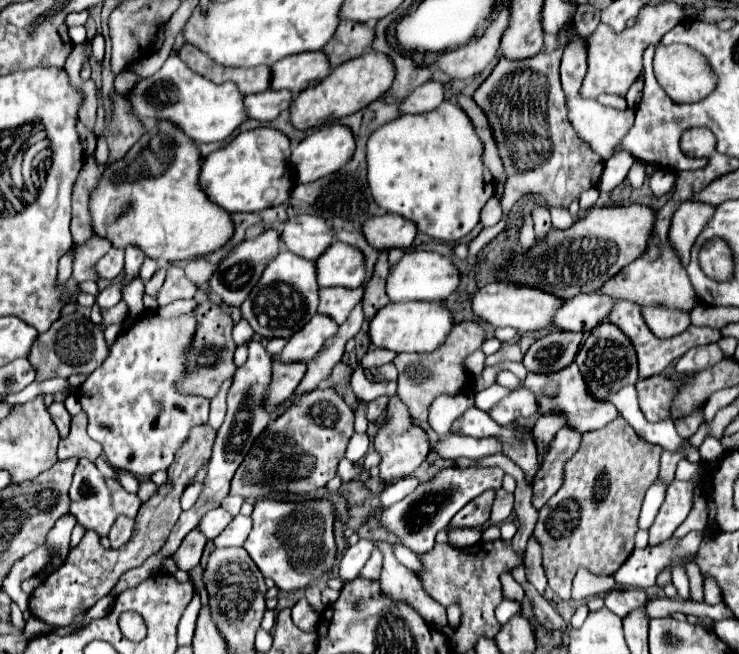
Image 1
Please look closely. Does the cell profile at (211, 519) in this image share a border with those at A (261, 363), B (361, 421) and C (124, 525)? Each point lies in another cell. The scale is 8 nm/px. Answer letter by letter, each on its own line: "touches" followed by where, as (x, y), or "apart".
A: touches (205, 513)
B: apart
C: apart

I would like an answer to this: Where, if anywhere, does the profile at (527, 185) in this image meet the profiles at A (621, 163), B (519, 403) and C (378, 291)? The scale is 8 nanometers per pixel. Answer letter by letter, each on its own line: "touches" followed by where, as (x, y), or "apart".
A: touches (601, 173)
B: apart
C: apart

